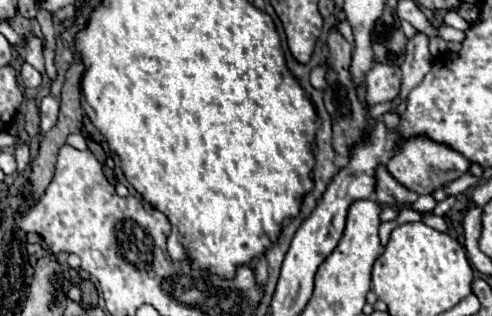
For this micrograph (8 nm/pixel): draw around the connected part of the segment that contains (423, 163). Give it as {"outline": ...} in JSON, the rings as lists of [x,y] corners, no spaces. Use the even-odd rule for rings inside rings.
{"outline":[[[398,134],[394,146],[396,146],[394,156],[388,160],[386,168],[402,186],[406,186],[408,190],[416,194],[434,194],[434,190],[444,188],[450,182],[458,180],[470,168],[470,162],[464,160],[460,152],[448,148],[446,144],[436,144],[428,136],[408,136],[406,138],[404,134]]]}

